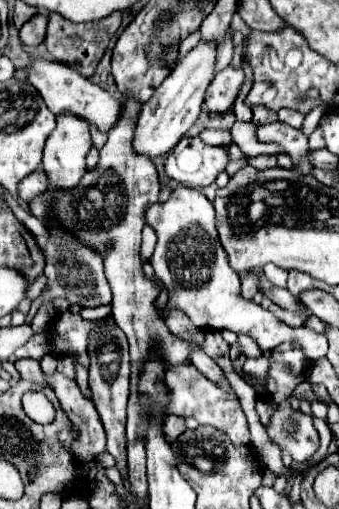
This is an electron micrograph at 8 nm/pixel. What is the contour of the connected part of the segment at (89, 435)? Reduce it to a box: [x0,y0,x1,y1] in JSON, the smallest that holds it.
[46,373,106,461]

